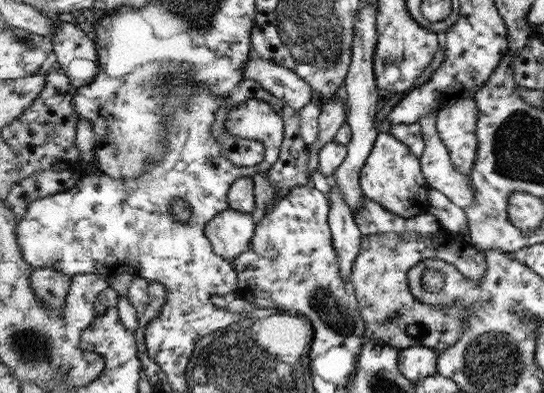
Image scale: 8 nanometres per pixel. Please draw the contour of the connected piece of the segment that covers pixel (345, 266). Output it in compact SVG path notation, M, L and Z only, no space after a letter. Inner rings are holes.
M336 184L332 186L331 191L333 209L330 213L330 225L332 226L333 245L336 246L337 257L339 257L341 276L344 277L344 282L350 286L349 276L351 276L353 265L360 254L363 234L357 227L354 214L342 200Z

